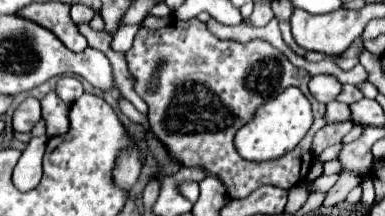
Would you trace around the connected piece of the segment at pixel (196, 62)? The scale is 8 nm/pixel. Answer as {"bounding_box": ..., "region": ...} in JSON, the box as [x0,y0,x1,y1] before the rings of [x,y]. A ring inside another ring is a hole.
{"bounding_box":[125,18,327,198],"region":[[[197,18],[185,20],[185,22],[173,20],[167,24],[167,28],[157,32],[153,30],[147,32],[145,28],[141,28],[125,58],[135,80],[135,90],[141,96],[145,96],[145,102],[149,104],[147,118],[149,118],[151,132],[167,148],[167,152],[173,144],[175,154],[169,152],[169,156],[171,158],[175,156],[173,160],[177,160],[181,166],[185,168],[205,166],[213,176],[217,176],[225,186],[229,198],[247,198],[253,190],[265,184],[273,184],[289,190],[307,178],[313,164],[311,140],[315,132],[327,124],[325,104],[319,104],[309,94],[307,84],[311,76],[305,70],[295,68],[269,42],[259,42],[259,38],[247,44],[241,44],[235,40],[219,40]],[[257,64],[259,64],[259,72],[253,72]],[[151,76],[157,78],[155,92],[149,92]],[[285,86],[297,86],[299,90],[303,90],[303,94],[309,98],[313,106],[315,120],[307,136],[297,144],[293,152],[277,160],[249,162],[241,158],[233,142],[235,132],[241,128],[241,124],[245,124],[245,120],[249,120],[249,116],[253,116],[253,108],[257,108],[257,104],[275,96]],[[235,108],[239,110],[239,124],[237,124],[237,114],[223,114]]]}

